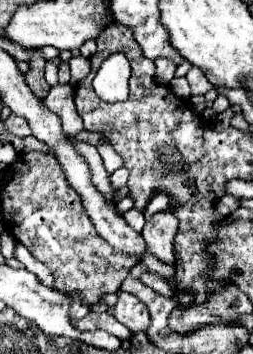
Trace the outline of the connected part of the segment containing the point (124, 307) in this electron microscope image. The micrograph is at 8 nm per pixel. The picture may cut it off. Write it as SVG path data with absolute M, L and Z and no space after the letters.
M118 290L118 302L114 306L114 316L132 332L144 332L150 326L150 312L144 302L140 302L134 294Z

